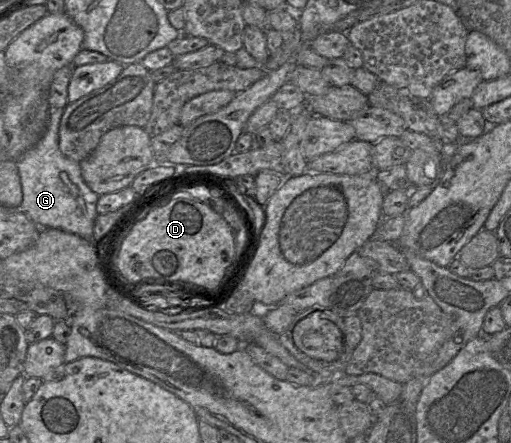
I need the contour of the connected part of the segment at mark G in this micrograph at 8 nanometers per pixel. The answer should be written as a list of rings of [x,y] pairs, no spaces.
[[[50,108],[47,130],[39,142],[17,161],[23,200],[20,211],[37,227],[56,228],[93,240],[99,195],[85,183],[78,162],[67,158],[59,149],[59,126],[64,109]]]

